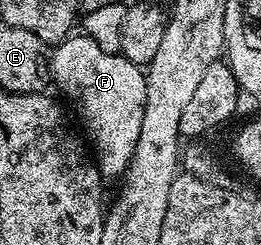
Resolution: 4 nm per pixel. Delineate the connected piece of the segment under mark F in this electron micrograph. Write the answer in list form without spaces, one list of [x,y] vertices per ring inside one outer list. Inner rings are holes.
[[[84,33],[70,34],[68,39],[56,44],[54,51],[57,52],[51,55],[52,82],[57,82],[58,89],[77,106],[102,180],[120,180],[128,172],[143,129],[147,101],[146,72],[123,54],[105,51]]]

